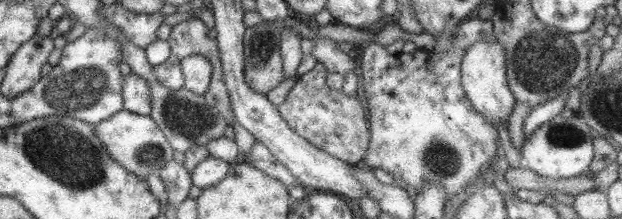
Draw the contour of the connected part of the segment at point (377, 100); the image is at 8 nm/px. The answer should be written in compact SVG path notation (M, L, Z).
M477 18L465 19L457 25L453 41L448 50L435 52L427 50L420 53L415 49L413 53L388 54L384 46L369 44L359 50L360 71L362 71L362 91L368 102L369 143L359 163L370 169L382 168L392 175L395 181L405 181L408 187L414 187L420 192L424 181L434 181L442 185L446 195L445 201L458 195L464 187L476 181L482 173L486 173L492 157L496 155L496 140L498 131L488 119L476 112L463 97L460 90L460 61L466 51L478 41L496 42L492 23L489 20Z

